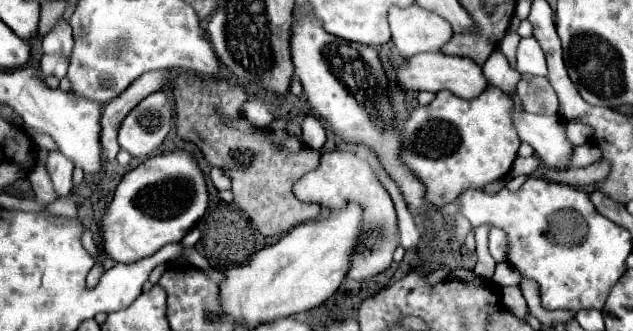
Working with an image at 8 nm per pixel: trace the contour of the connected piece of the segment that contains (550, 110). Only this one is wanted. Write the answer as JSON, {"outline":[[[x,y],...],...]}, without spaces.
{"outline":[[[522,75],[520,81],[518,81],[516,95],[520,97],[524,111],[544,113],[544,115],[555,115],[558,113],[558,97],[546,77]]]}

